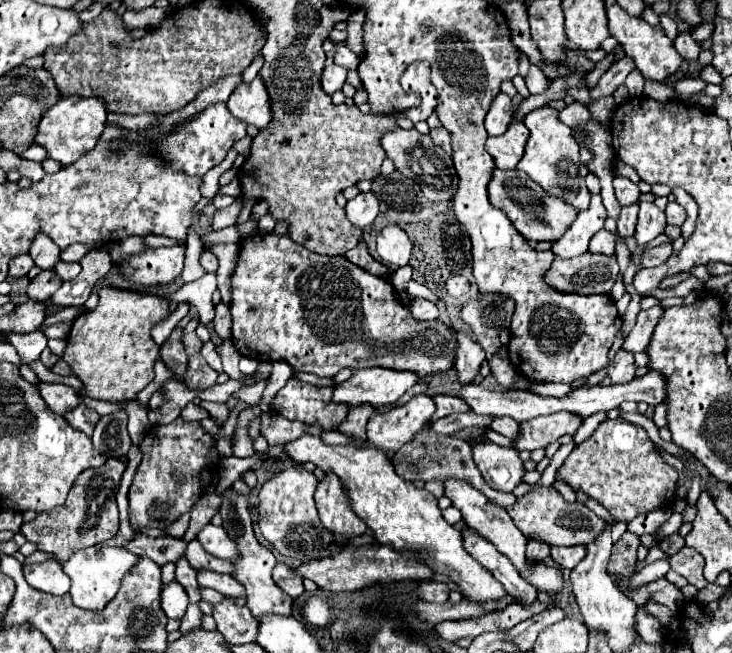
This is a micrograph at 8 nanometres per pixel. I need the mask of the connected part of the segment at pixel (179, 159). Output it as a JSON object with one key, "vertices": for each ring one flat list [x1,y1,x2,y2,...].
{"vertices":[[214,103,198,113,186,127,178,127,178,131,170,131,166,139,162,139,162,159,170,159,170,167,174,171,184,171,188,175,202,177,212,167,220,165,226,159,228,149,246,135,246,123,234,119,226,107,226,103]]}

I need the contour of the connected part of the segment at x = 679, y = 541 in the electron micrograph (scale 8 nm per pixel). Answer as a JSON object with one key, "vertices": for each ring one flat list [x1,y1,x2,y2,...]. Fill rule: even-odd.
{"vertices":[[674,533,674,535,668,535,668,537,660,543,660,549,662,549,666,555,674,555,674,553,678,553,678,551,682,549,682,545,684,545,684,537,680,537,678,533]]}

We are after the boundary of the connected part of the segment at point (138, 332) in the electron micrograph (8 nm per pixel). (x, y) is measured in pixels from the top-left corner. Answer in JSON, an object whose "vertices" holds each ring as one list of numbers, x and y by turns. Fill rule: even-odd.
{"vertices":[[104,287,98,291,100,303,94,311,84,311,72,325,68,335,68,345,64,349,62,359,70,365,72,373,82,381,82,391,76,391,78,397,86,395,90,399,102,401,124,401,134,399,152,379,154,379,154,361,158,359,160,347,152,341,150,329,170,315,170,303,162,297,134,293,134,291,120,291,112,287]]}

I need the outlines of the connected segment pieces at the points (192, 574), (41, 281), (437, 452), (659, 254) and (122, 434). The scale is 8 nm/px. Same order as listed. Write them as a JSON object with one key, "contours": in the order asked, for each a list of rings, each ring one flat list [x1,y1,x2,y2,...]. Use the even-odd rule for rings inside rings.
{"contours":[[[182,557,176,563,176,581,186,589,188,597,190,597,190,603,200,603,202,601,202,595,200,595,202,587,198,585,196,575,198,575,198,571,188,563,188,559]],[[42,271,38,277,30,279,26,295,34,301,48,301,50,295,54,295,54,291,58,291,60,285,62,281,54,271]],[[424,427,422,431,418,431,418,435,414,435,414,439,410,443,406,443,406,447,398,449,392,457,392,463,394,463,396,473,406,481,418,481,418,479,420,481,444,481,444,479,456,477,456,479,470,481,476,489,480,489,490,501,494,501,500,507,510,507,516,499,512,493,496,491,488,483,484,483,482,475,478,473,478,469,472,461,470,445,464,439,456,439,450,435,434,435,434,431,430,431,430,427]],[[666,243,666,245,660,245,660,247,652,247,652,249,646,249,642,253,642,267,658,267,662,263,666,263,666,259,672,255,672,243]],[[118,411,112,415,104,415,100,419,100,423,96,425,94,435,92,435,92,443,108,459,122,457,128,453,132,441,130,441,126,423,128,423,128,415,124,411]]]}

